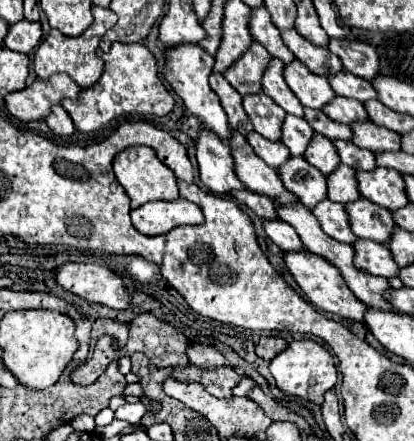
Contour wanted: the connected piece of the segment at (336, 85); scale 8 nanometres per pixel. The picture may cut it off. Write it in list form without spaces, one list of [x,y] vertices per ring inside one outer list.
[[[339,71],[335,75],[329,75],[329,85],[333,87],[333,91],[337,95],[343,95],[343,97],[351,97],[351,99],[357,99],[361,103],[369,101],[369,99],[375,99],[375,89],[371,87],[369,81],[349,73],[349,71]]]

